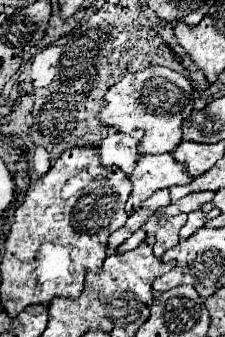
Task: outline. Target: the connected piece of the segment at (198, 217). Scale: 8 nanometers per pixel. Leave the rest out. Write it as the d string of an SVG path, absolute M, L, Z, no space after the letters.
M192 211L192 213L188 213L188 221L186 221L186 225L180 229L180 237L190 237L194 231L198 231L200 227L204 227L204 221L206 221L206 213L202 213L202 211Z

